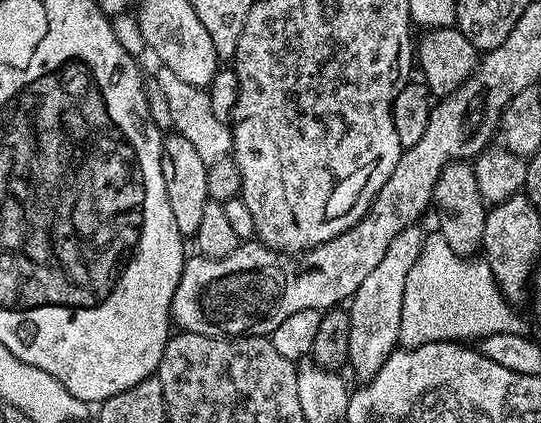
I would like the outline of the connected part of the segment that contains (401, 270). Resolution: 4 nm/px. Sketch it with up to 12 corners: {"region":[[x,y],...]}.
{"region":[[407,227],[347,305],[348,368],[370,381],[399,345],[407,274],[426,230]]}

